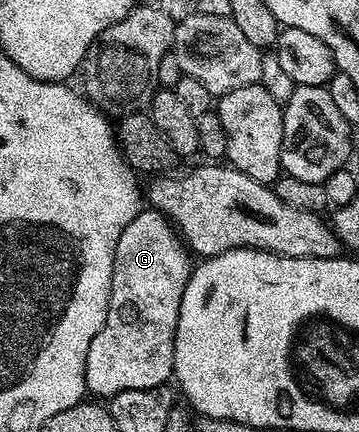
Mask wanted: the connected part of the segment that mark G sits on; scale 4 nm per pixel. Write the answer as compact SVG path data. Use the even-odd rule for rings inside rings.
M139 209L132 224L120 232L104 328L96 332L88 348L86 388L91 395L109 400L125 390L156 388L171 381L176 324L180 320L180 300L190 279L190 258L185 241L161 210Z

